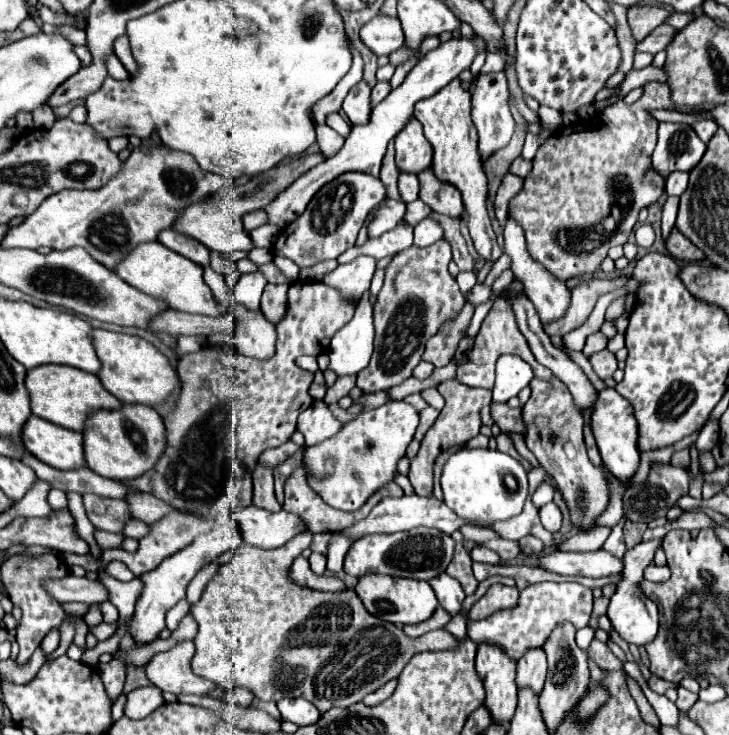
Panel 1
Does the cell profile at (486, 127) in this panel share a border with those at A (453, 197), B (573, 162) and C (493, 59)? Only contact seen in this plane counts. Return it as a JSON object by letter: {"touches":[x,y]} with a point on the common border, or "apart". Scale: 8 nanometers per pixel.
{"A":"apart","B":"apart","C":{"touches":[491,72]}}

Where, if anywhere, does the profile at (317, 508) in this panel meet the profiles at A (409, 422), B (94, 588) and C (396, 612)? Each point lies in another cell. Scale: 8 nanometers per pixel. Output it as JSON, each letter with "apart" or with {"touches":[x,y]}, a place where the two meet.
{"A":{"touches":[332,505]},"B":"apart","C":"apart"}

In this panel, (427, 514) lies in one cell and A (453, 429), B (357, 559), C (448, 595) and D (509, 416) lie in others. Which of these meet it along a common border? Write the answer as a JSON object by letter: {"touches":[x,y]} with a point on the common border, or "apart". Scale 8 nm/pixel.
{"A":{"touches":[422,495]},"B":{"touches":[405,530]},"C":"apart","D":"apart"}

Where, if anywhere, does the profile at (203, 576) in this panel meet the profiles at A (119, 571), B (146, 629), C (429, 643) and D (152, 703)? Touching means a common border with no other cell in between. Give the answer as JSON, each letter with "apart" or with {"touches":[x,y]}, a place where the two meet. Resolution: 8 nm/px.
{"A":"apart","B":{"touches":[194,575]},"C":{"touches":[206,585]},"D":"apart"}

